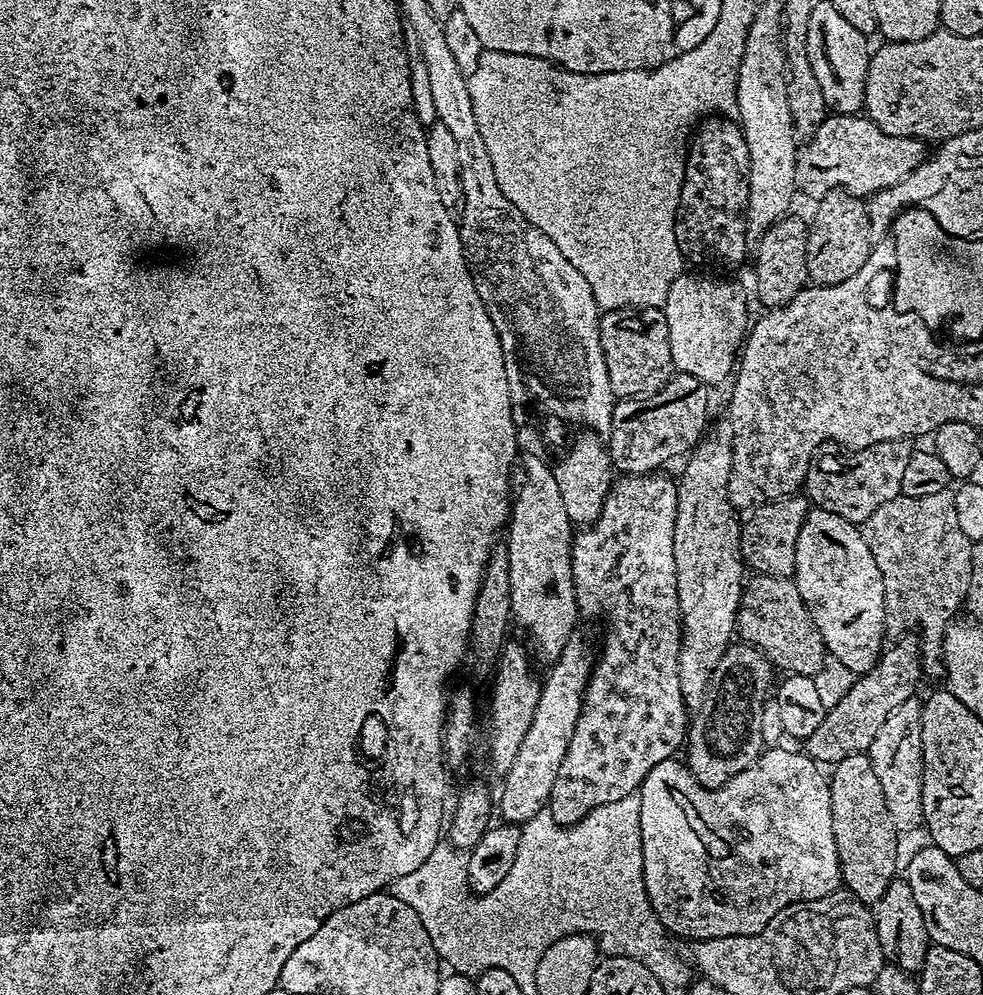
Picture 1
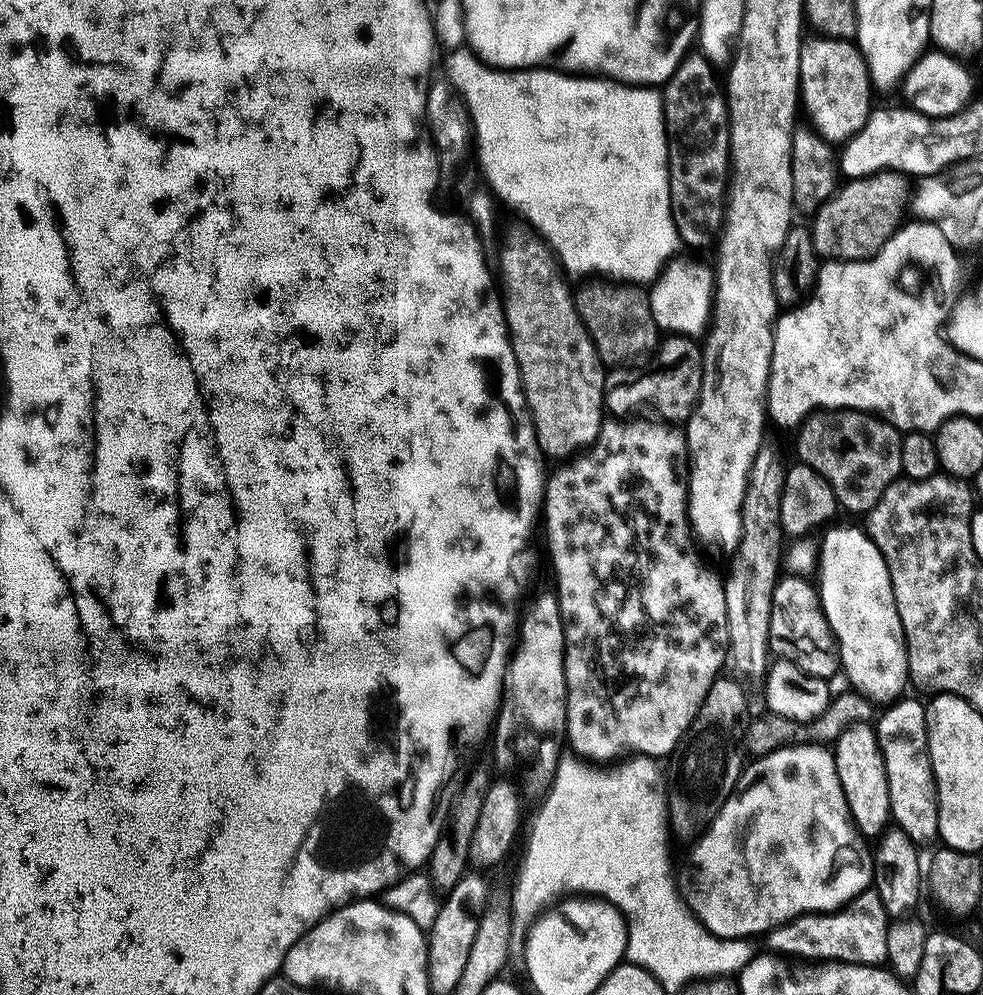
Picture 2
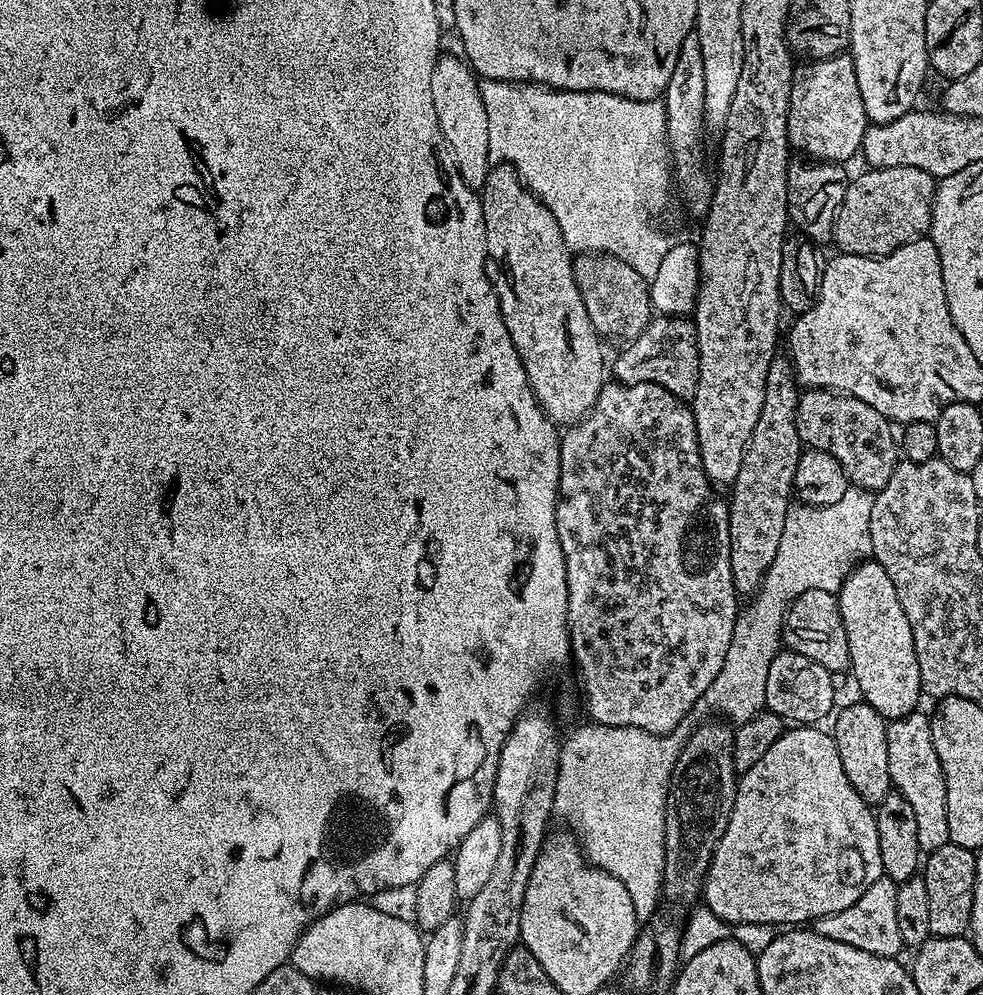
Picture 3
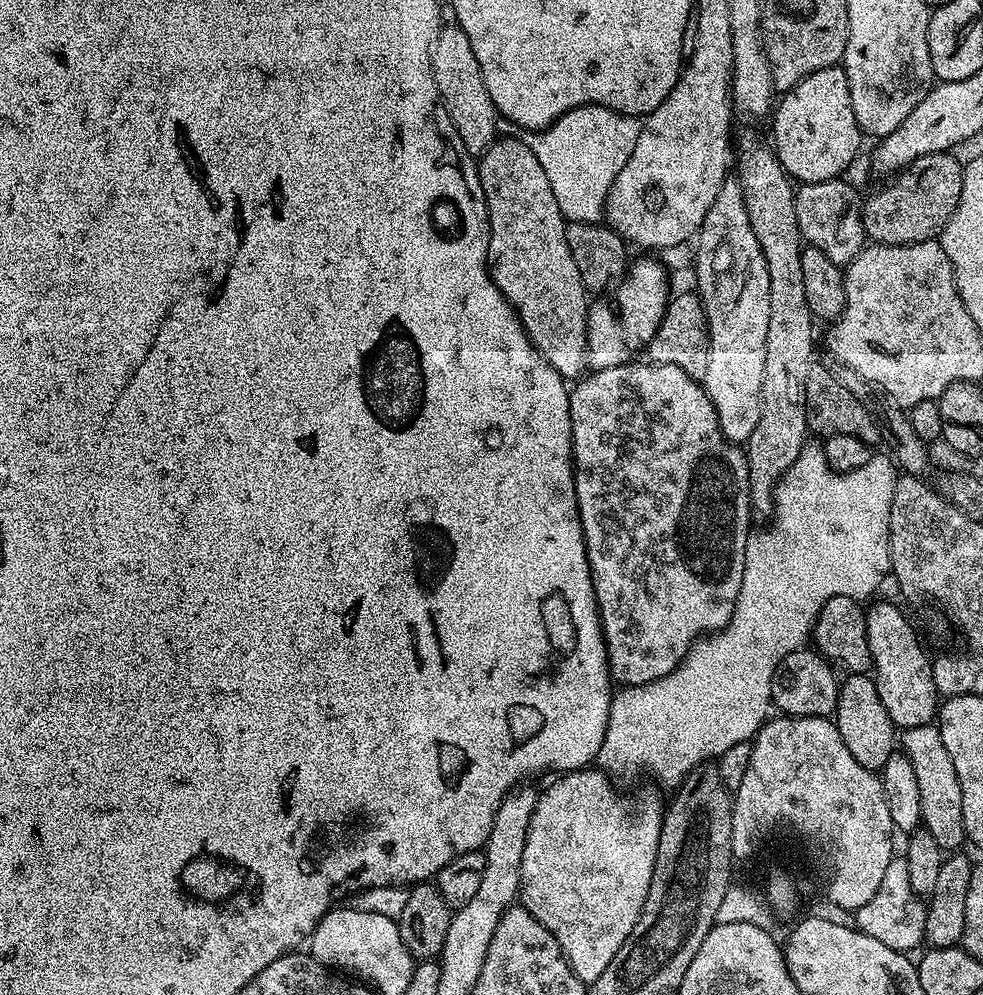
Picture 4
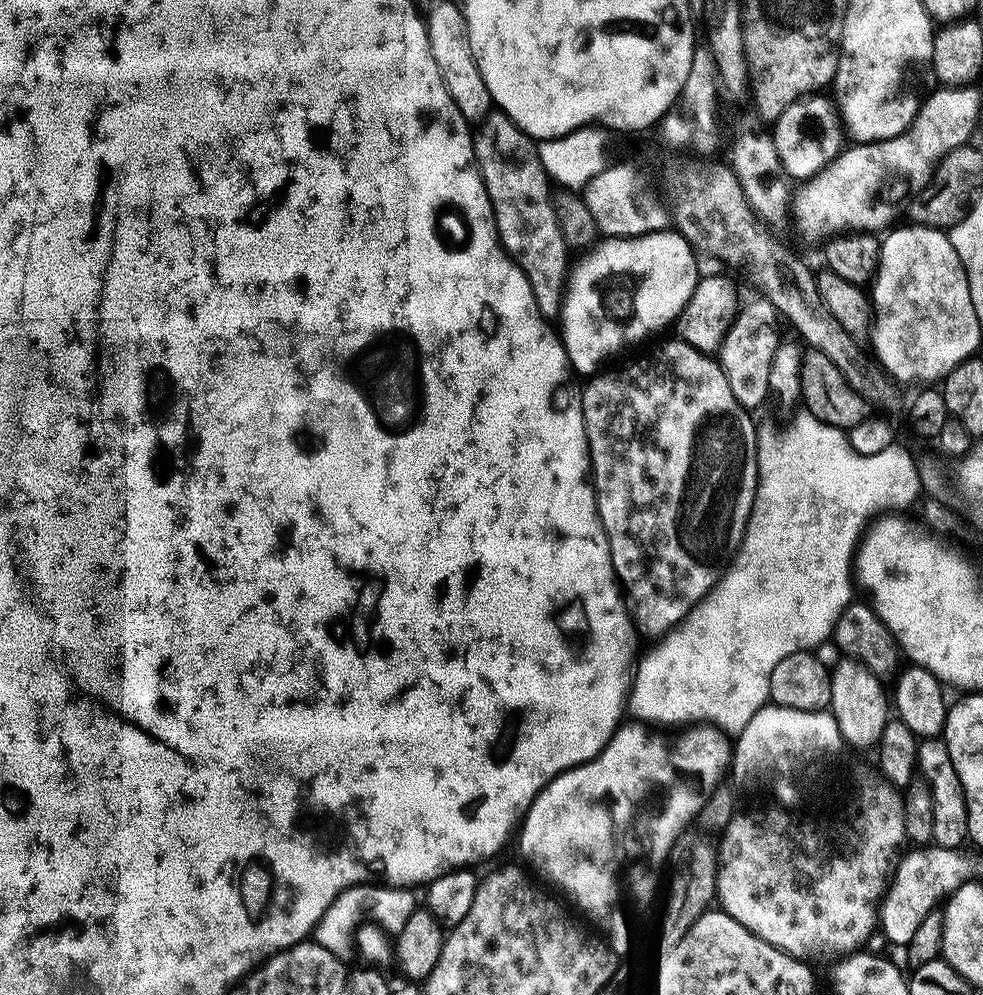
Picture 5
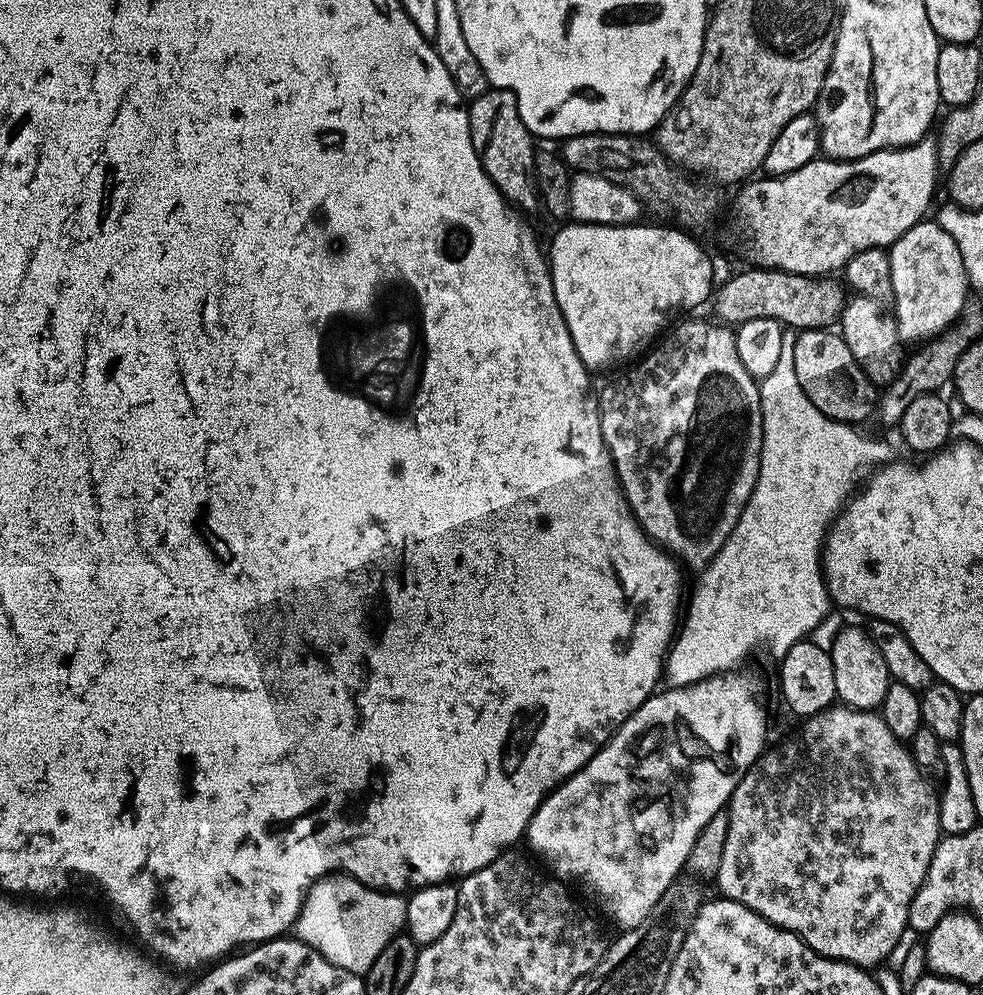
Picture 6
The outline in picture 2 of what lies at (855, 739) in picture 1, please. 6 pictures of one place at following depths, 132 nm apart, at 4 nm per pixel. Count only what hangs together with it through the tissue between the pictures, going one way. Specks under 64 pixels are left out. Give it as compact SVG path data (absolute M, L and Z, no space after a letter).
M855 690L843 692L841 696L832 696L829 706L818 718L807 720L805 724L798 724L790 718L782 718L778 714L765 711L764 716L749 719L747 734L744 735L744 747L753 757L765 756L779 748L786 748L793 744L818 744L821 746L835 745L836 740L847 728L855 724L867 724L873 719L873 701L861 696Z

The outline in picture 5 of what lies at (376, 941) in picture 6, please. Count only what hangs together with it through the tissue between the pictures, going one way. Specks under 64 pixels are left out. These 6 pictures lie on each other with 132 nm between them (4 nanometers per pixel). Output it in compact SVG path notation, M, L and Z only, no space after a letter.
M357 884L355 888L347 888L338 893L317 921L314 929L315 943L338 957L348 958L348 955L354 952L354 937L365 922L371 922L388 934L400 932L417 909L416 894L407 888L389 888L376 884Z

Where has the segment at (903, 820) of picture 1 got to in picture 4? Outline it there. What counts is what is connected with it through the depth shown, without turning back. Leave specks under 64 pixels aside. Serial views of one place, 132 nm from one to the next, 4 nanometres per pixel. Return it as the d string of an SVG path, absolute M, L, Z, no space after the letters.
M935 723L926 726L905 728L902 732L902 751L910 758L910 766L914 766L914 774L918 777L918 798L922 798L923 827L938 842L945 853L957 851L960 843L965 843L964 819L962 818L962 786L958 782L958 774L954 774L954 762L942 742L942 734Z

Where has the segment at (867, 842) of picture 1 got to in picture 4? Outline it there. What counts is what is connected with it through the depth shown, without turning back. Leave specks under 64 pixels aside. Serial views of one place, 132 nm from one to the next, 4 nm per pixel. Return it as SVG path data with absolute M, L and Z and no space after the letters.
M848 674L839 685L840 693L836 699L834 723L838 734L842 734L842 742L846 742L846 750L854 754L854 762L874 773L879 773L886 766L886 758L894 750L898 740L898 732L892 723L890 714L886 714L886 706L882 706L882 698L878 698L875 679L868 674Z

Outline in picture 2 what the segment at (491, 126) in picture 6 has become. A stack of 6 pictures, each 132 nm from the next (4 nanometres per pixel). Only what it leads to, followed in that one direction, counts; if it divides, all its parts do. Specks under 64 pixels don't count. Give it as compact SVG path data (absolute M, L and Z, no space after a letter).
M539 238L516 240L513 244L506 245L500 264L505 282L502 303L504 314L508 318L508 334L512 338L512 349L520 371L520 384L524 388L528 412L532 415L536 441L545 457L553 456L554 459L560 460L556 462L564 462L591 449L600 437L600 425L606 419L604 413L606 366L600 360L586 326L580 320L573 289L568 289L569 281L565 273L556 257L552 255L551 248L543 240Z

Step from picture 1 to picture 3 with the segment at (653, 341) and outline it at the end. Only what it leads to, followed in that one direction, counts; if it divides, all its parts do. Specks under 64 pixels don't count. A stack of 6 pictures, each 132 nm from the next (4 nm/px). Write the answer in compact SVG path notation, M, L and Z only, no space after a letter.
M582 252L572 257L574 282L578 286L578 294L582 294L582 306L586 306L586 314L590 314L590 322L594 322L594 330L600 337L617 336L620 342L627 342L642 334L646 326L654 318L652 307L652 293L649 281L643 280L622 258L612 256L608 252Z

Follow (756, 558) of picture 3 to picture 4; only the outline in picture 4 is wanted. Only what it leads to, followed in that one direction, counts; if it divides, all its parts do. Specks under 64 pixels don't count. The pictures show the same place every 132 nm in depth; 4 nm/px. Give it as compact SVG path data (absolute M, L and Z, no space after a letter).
M748 128L740 136L738 136L738 151L734 156L734 164L738 166L738 179L742 190L744 191L744 201L746 202L746 210L750 214L750 226L754 230L754 234L758 238L758 242L762 246L762 254L766 258L766 270L770 270L770 326L766 330L766 374L762 374L762 398L760 399L760 417L758 418L758 426L754 426L754 434L750 434L750 438L746 442L746 455L748 458L748 469L750 470L750 502L752 503L753 513L757 517L771 517L774 507L774 497L776 495L776 484L786 474L786 470L790 470L790 466L794 466L794 462L800 457L800 452L806 446L806 438L809 439L808 415L806 414L806 377L810 374L810 366L814 363L812 356L812 324L814 325L814 317L810 306L806 306L806 288L802 286L802 237L800 227L798 226L798 218L796 217L796 193L794 191L793 181L790 179L784 167L780 165L780 159L775 154L773 145L760 141L760 136L754 129Z

